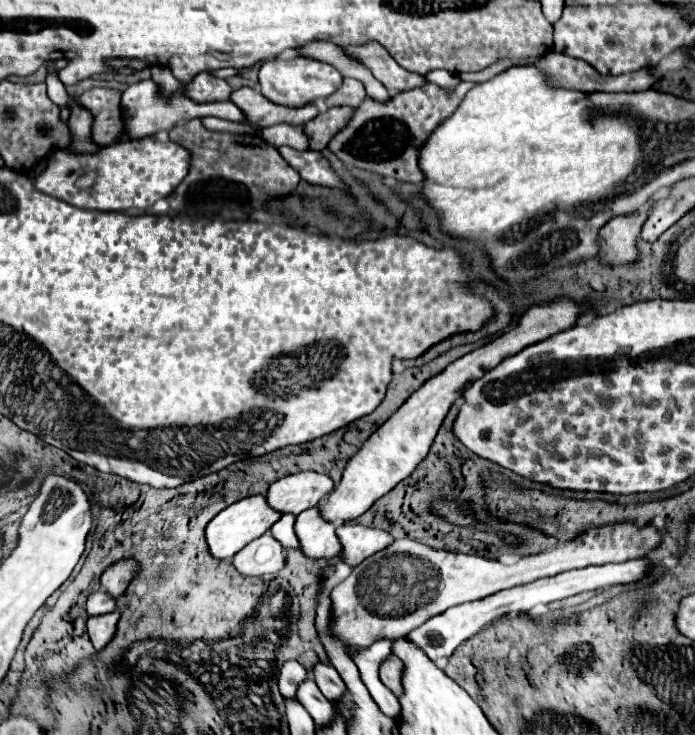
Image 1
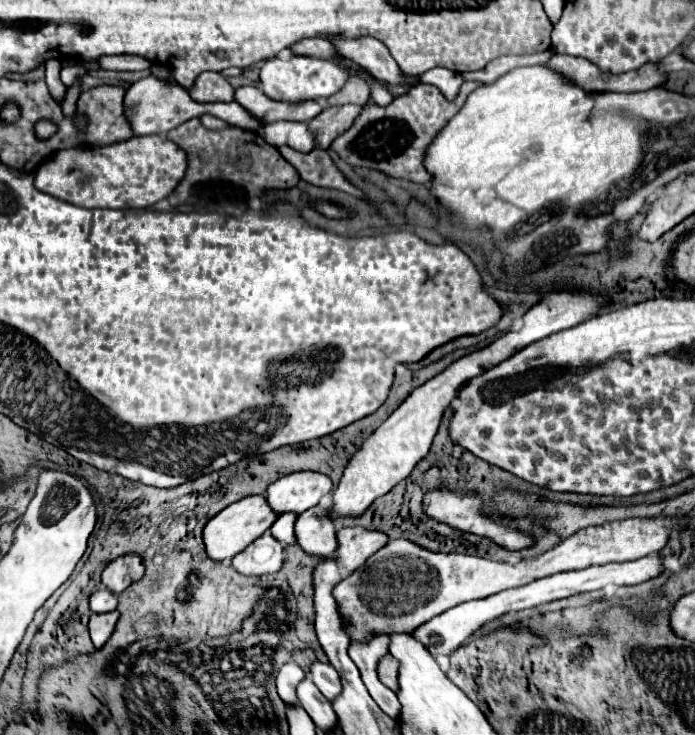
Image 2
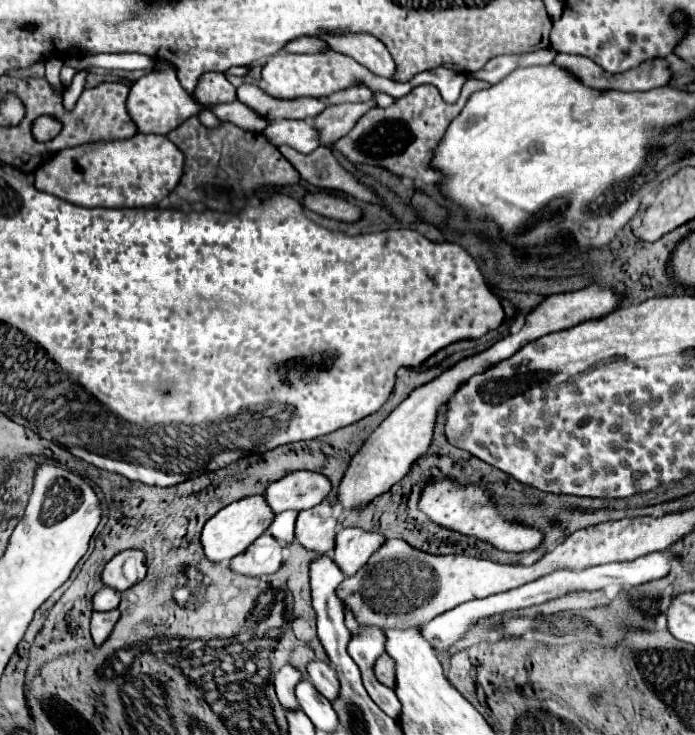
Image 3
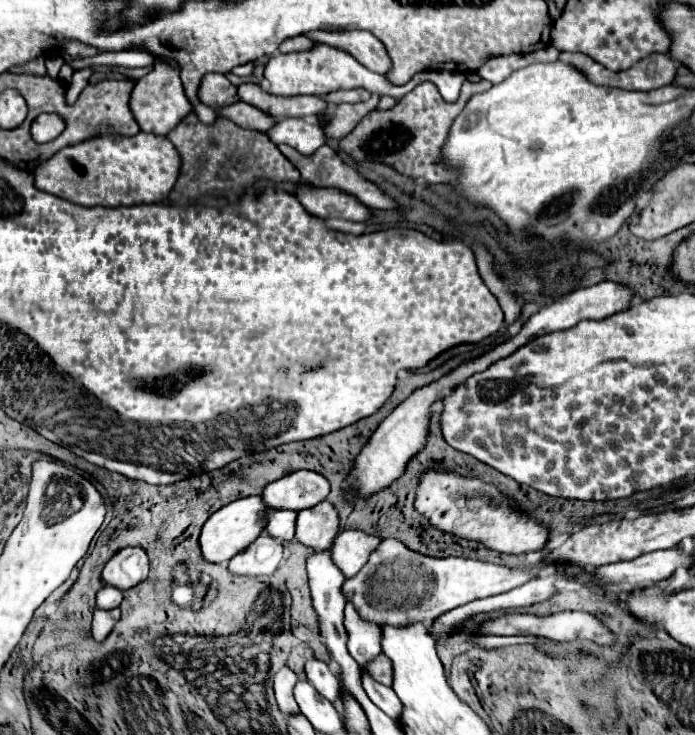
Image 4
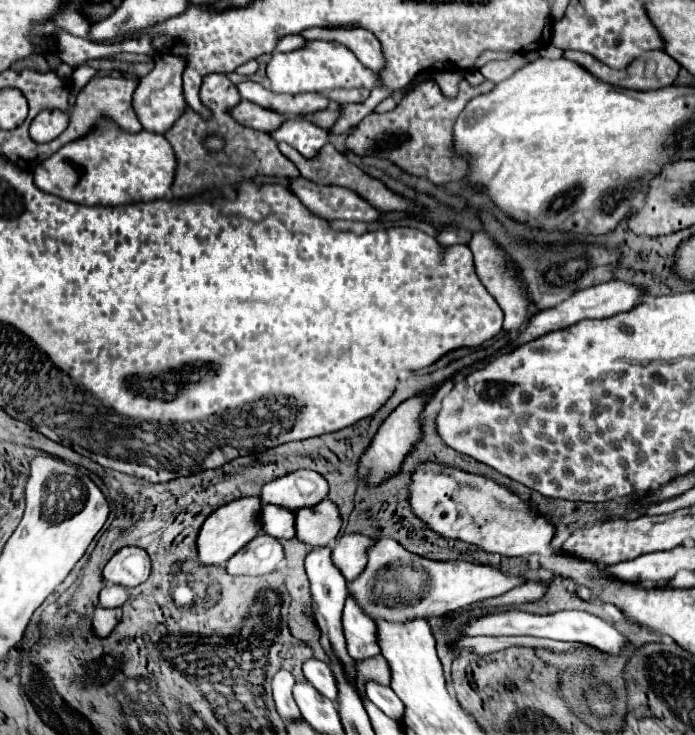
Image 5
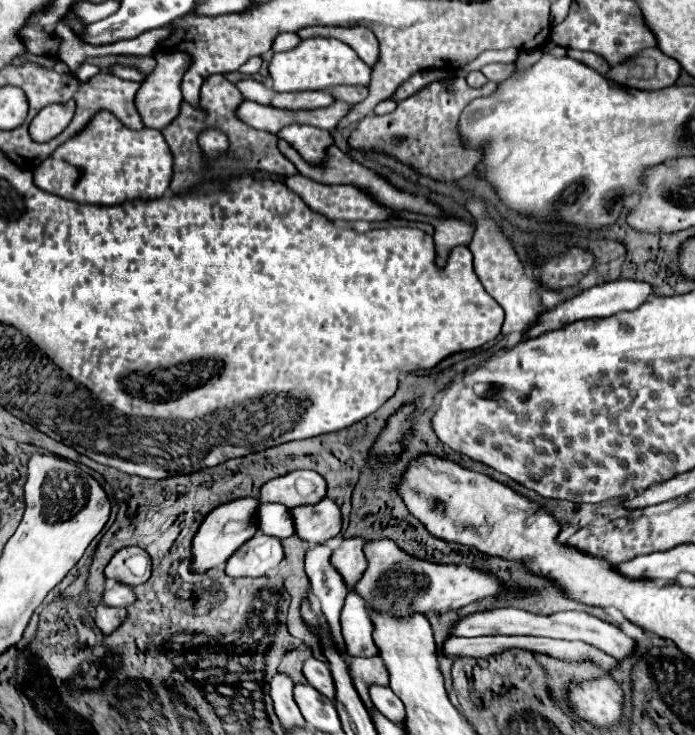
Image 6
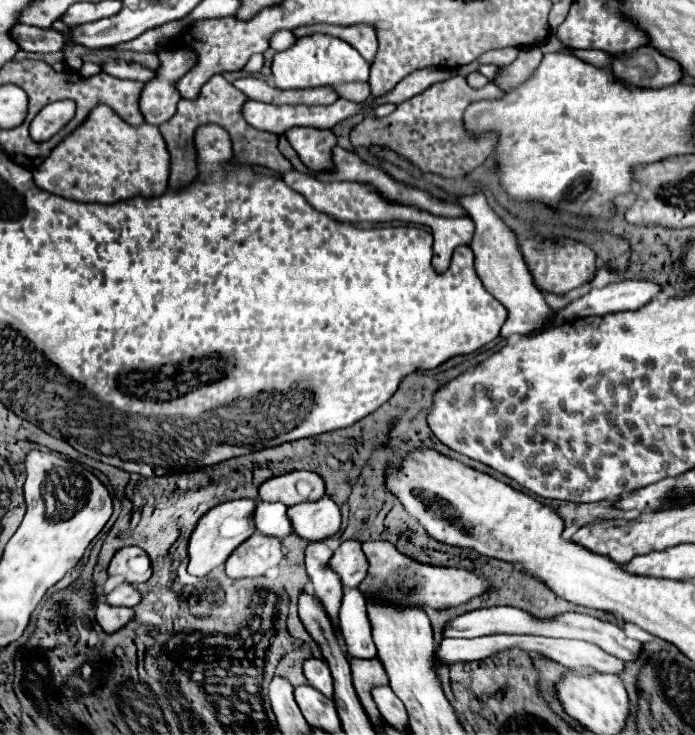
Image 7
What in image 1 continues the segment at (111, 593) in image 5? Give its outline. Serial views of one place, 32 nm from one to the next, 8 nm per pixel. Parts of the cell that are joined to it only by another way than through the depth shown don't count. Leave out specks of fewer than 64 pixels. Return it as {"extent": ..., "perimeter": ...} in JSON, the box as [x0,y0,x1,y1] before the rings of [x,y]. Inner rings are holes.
{"extent":[86,590,116,616],"perimeter":[[[98,590],[98,592],[94,592],[94,594],[88,596],[88,604],[86,604],[86,608],[88,608],[88,614],[90,614],[90,616],[108,614],[108,612],[114,612],[114,608],[116,608],[116,600],[114,600],[108,592]]]}

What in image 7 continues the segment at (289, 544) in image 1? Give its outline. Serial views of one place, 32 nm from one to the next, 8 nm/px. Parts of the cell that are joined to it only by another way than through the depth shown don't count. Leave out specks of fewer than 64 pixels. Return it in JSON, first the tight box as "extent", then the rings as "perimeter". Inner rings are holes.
{"extent":[254,500,292,536],"perimeter":[[[256,500],[254,524],[260,534],[268,536],[286,536],[292,532],[292,524],[286,516],[286,506],[280,502]]]}

